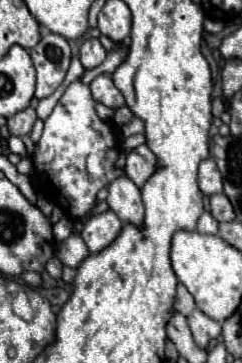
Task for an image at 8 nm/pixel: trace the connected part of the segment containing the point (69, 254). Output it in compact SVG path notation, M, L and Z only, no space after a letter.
M70 235L68 239L64 239L62 243L58 243L58 247L56 247L56 255L58 255L58 259L64 263L64 265L68 265L68 267L78 267L80 263L82 263L82 259L88 255L88 247L86 247L86 243L82 241L82 237L80 235Z

